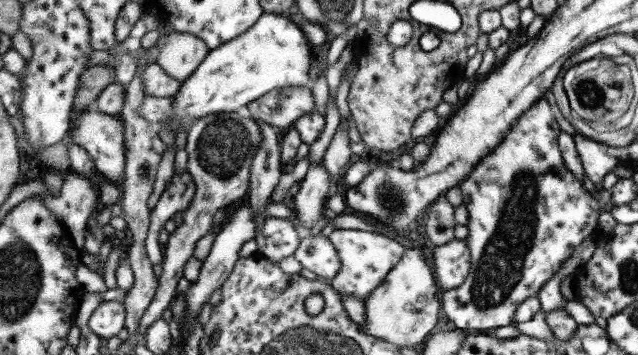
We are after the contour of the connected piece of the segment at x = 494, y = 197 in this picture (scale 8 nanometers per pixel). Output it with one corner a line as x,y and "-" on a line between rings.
545,97
540,98
535,102
535,106
531,105
531,110
527,110
527,114
523,114
523,118
519,118
519,122
515,122
515,126
511,126
511,134
507,138
503,137
503,144
497,145
487,158
479,162
471,176
459,186
463,194
463,204
469,212
467,225
470,228
470,235
465,240
470,248
472,267
469,276
461,286
442,292
442,309
446,316
455,323
455,328
469,329
476,333
488,333
491,329
495,329
498,326
507,326
511,322
511,316
513,316
517,304
523,302
529,296
536,296
538,288
541,288
541,285
546,280
549,280
554,272
560,269
561,264
564,264
573,253
573,249
579,246
582,240
596,233
597,219
600,215
598,202
593,199
591,193
586,191
583,184
575,179
573,174
563,165
563,160
557,147
557,135
560,132
556,121
551,116
547,100

